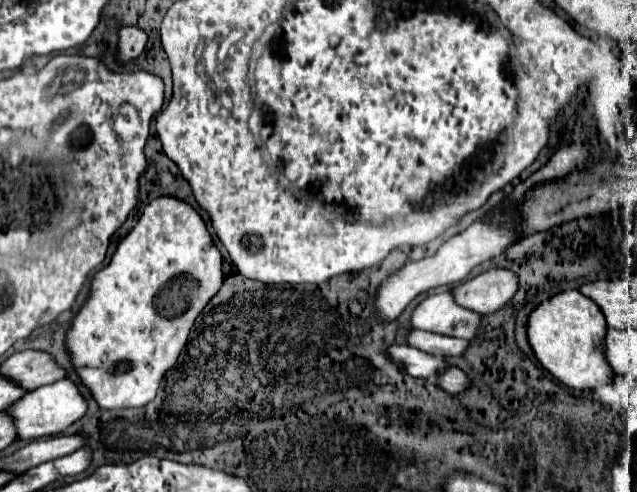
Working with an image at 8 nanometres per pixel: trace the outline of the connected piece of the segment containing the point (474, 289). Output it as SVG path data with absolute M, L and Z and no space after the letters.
M494 268L454 288L454 296L464 308L486 316L504 308L516 296L518 288L518 276L512 270Z

